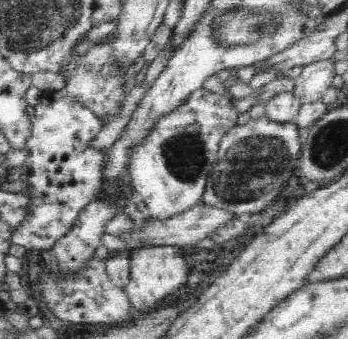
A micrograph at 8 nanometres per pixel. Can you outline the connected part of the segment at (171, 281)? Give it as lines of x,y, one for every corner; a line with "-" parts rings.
147,246
131,250
130,282
122,287
131,302
134,315
144,315
159,307
169,295
180,291
189,279
186,260
180,246

